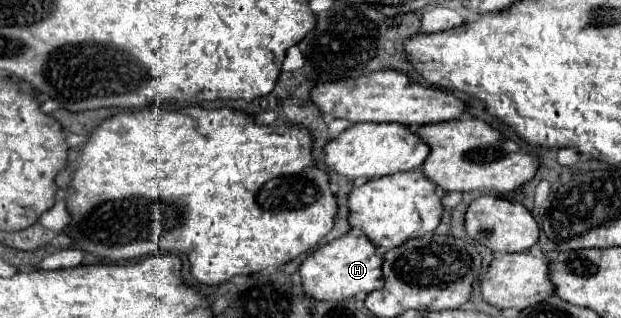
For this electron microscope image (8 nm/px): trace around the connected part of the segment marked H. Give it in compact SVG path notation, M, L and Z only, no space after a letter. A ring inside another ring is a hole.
M344 235L320 245L298 267L304 293L316 301L342 301L356 293L370 293L382 289L382 251L378 251L364 235Z

